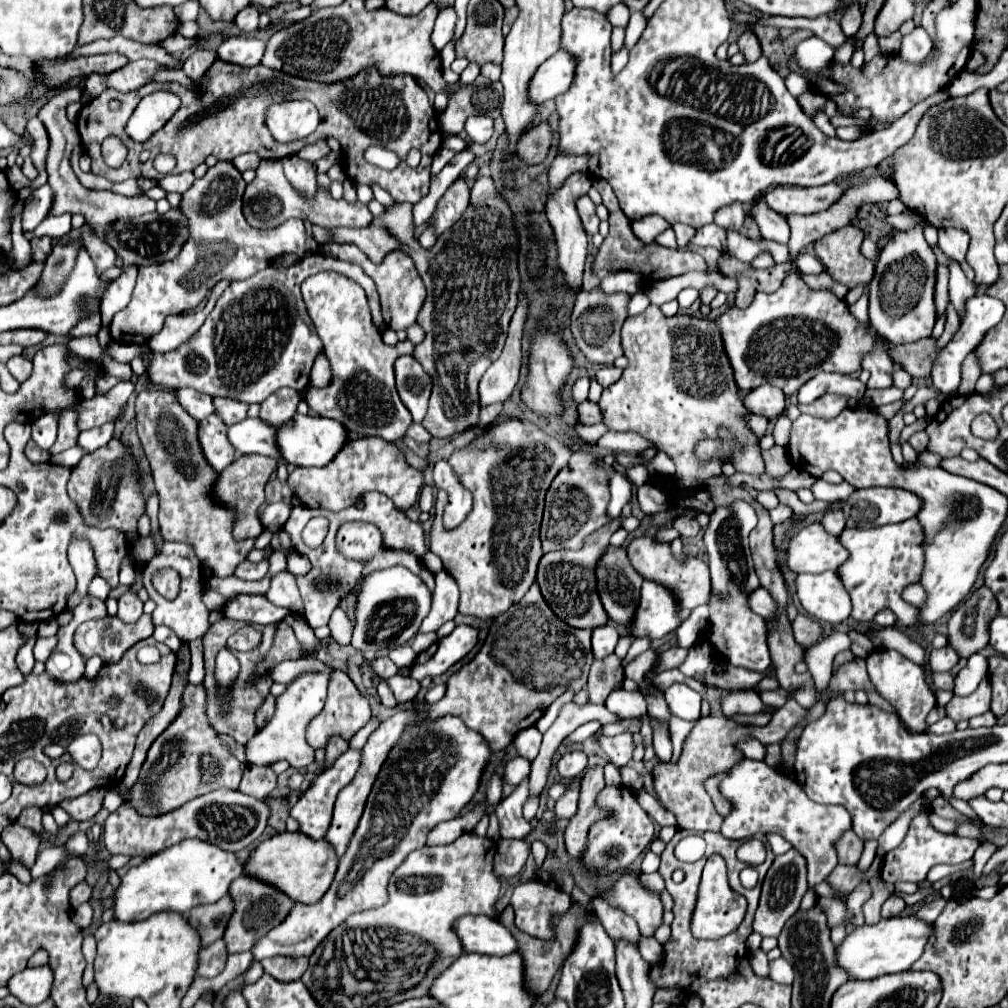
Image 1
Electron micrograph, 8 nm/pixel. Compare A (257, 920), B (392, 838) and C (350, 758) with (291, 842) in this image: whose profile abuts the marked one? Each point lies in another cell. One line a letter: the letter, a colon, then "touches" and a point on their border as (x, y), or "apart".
A: touches (271, 884)
B: touches (326, 890)
C: touches (310, 836)

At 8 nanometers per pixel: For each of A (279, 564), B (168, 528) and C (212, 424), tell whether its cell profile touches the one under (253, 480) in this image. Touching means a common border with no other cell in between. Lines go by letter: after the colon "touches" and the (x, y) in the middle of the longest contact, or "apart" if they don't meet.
A: apart
B: touches (224, 502)
C: touches (228, 466)

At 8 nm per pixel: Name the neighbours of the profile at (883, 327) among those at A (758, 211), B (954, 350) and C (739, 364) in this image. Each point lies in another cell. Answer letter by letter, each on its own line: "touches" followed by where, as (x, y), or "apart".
A: apart
B: apart
C: touches (894, 342)

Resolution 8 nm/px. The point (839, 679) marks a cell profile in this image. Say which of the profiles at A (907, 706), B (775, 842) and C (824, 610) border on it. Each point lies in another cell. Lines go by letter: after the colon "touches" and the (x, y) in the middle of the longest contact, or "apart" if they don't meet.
A: touches (869, 676)
B: apart
C: apart

